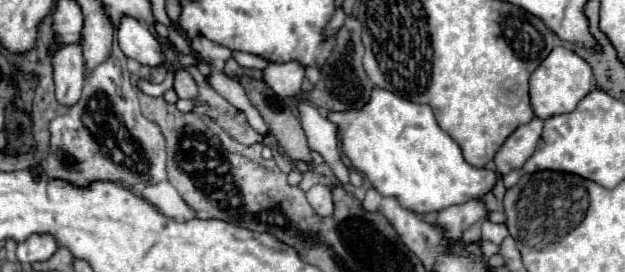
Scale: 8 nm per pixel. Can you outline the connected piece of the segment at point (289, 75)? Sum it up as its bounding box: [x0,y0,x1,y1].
[261,63,305,97]

